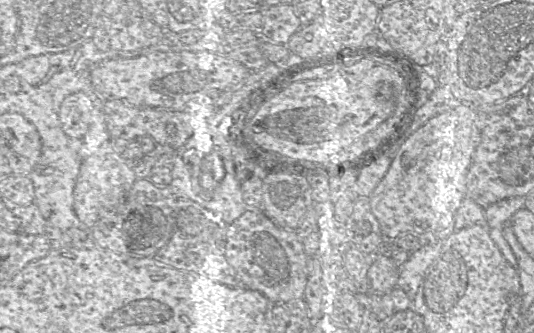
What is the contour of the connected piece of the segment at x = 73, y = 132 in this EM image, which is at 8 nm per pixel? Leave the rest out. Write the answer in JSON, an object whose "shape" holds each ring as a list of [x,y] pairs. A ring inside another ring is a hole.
{"shape":[[[84,92],[66,96],[59,109],[62,131],[69,137],[83,137],[91,124],[92,102]]]}

